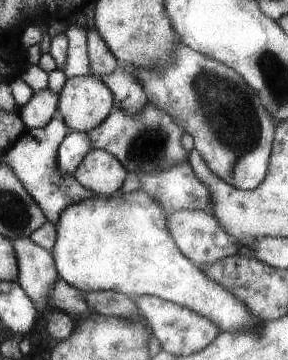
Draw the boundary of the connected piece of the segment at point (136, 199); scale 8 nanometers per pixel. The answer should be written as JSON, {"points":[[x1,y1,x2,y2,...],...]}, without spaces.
{"points":[[136,191,120,196,96,196,68,207,57,225,58,240,51,252,58,272,66,284,83,293,114,291,129,297,152,295,170,301,207,318,218,326,220,333,255,333,260,318,223,285,213,280,203,268,188,260,175,245,166,226,167,214,145,192]]}

